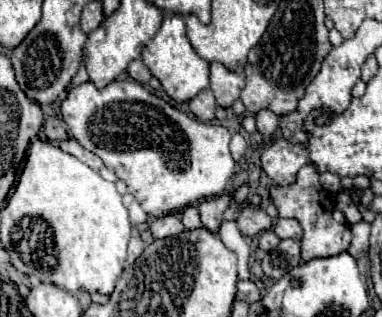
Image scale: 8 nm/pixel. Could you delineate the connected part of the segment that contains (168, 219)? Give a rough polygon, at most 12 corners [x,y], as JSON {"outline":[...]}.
{"outline":[[164,215],[150,223],[154,239],[182,233],[176,215]]}

